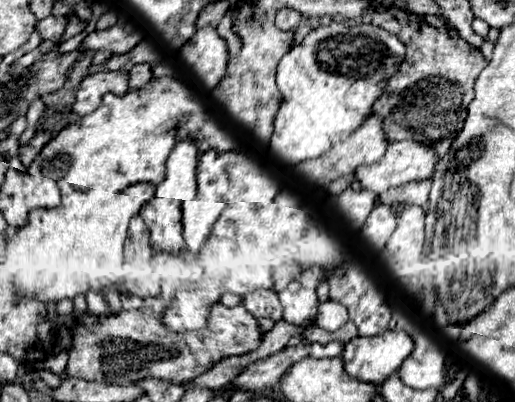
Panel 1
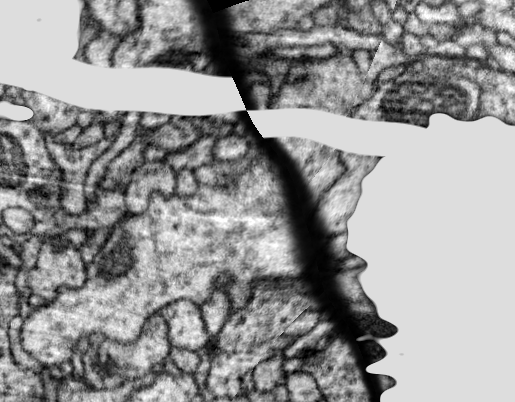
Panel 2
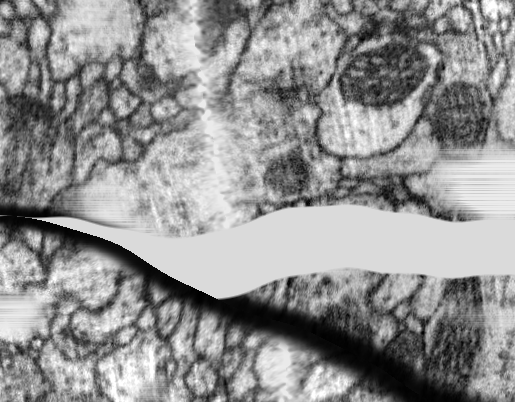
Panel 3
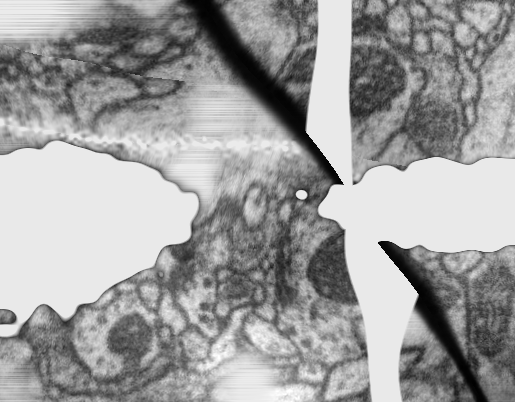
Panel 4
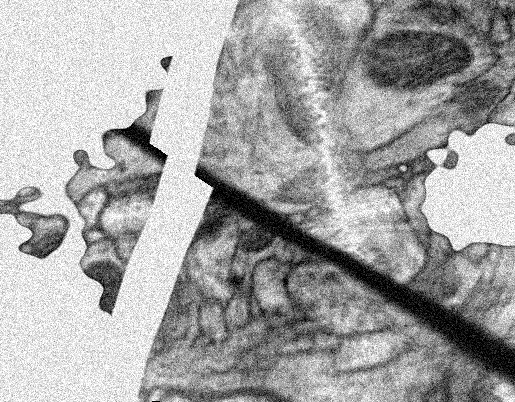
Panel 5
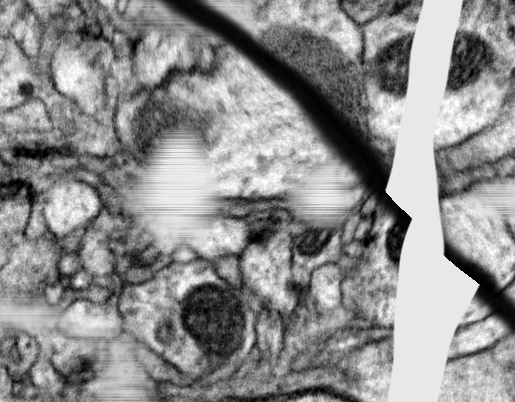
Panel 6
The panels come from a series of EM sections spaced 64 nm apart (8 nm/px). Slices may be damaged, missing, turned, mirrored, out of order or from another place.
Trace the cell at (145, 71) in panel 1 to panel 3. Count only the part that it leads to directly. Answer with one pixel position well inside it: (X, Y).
(132, 149)

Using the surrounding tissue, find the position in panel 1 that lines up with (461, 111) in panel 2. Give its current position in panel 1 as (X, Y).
(390, 62)

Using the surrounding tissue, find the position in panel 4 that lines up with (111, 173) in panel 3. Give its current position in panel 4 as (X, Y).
(122, 113)

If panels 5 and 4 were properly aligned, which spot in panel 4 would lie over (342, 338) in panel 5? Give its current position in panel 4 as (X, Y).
(336, 366)

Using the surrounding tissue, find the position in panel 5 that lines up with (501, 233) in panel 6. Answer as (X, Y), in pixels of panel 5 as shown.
(400, 221)

